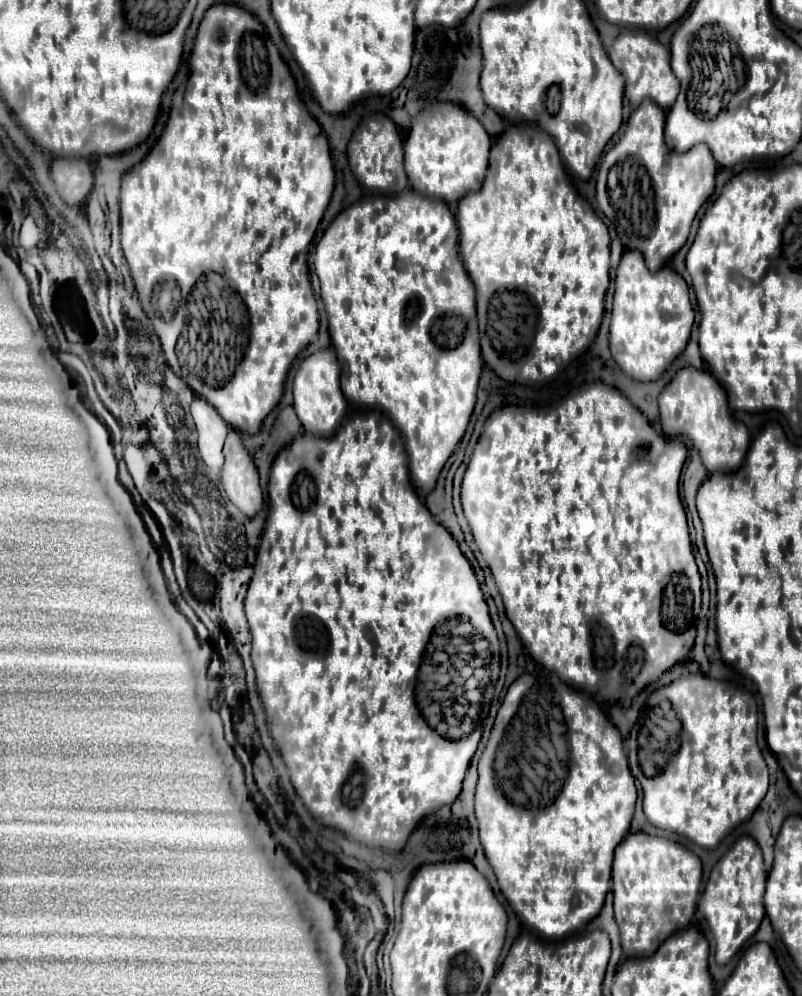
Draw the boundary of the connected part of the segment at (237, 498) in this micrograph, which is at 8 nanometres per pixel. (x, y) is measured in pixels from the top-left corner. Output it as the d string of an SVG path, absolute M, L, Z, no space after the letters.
M228 429L224 445L226 463L222 467L222 485L230 501L248 517L254 517L262 507L262 489L258 479L258 469L242 445L236 429Z

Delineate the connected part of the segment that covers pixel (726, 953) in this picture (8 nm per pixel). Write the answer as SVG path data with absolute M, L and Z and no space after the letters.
M740 837L728 853L712 867L706 889L700 897L698 911L706 917L714 939L716 939L716 963L726 965L736 951L748 941L764 917L764 887L766 887L766 869L762 861L762 851L752 837Z

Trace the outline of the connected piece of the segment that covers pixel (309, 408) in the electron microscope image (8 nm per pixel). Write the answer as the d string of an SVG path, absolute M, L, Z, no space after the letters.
M332 347L320 349L300 363L294 375L294 409L308 433L330 437L340 425L348 401L340 389L338 379L340 379L340 365Z

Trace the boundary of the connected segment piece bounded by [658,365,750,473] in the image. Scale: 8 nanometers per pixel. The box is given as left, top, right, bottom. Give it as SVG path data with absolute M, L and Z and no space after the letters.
M690 365L682 367L660 393L658 407L660 407L660 421L664 433L688 435L692 439L692 445L700 451L702 463L706 465L708 471L722 469L724 473L730 473L744 463L750 443L748 429L740 421L740 431L738 431L738 423L734 421L728 407L726 391L712 373Z

